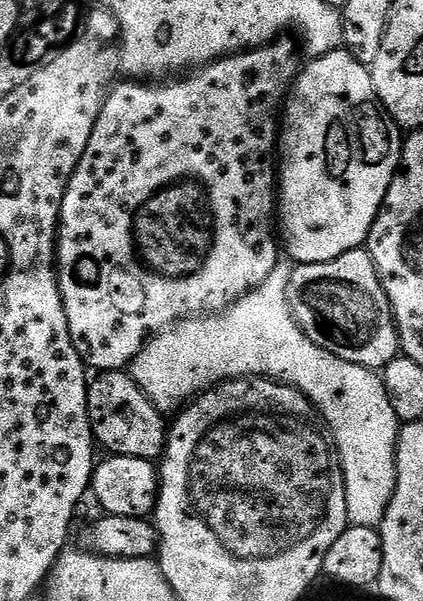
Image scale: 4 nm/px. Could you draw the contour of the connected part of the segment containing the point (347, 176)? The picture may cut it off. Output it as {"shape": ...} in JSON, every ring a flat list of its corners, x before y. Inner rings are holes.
{"shape":[[343,48,309,60,301,68,282,106,282,124,278,129,278,233,282,238,283,252,285,249,293,257,291,258,293,262,301,265,326,263,330,259,338,259,338,255,346,255,346,251,361,248,367,242,368,233,376,222,376,216,384,206,390,183,400,168,402,141,399,136,396,138,395,132,397,133,397,130,393,122,385,116,377,102,369,66,358,63,358,59,354,59]]}

